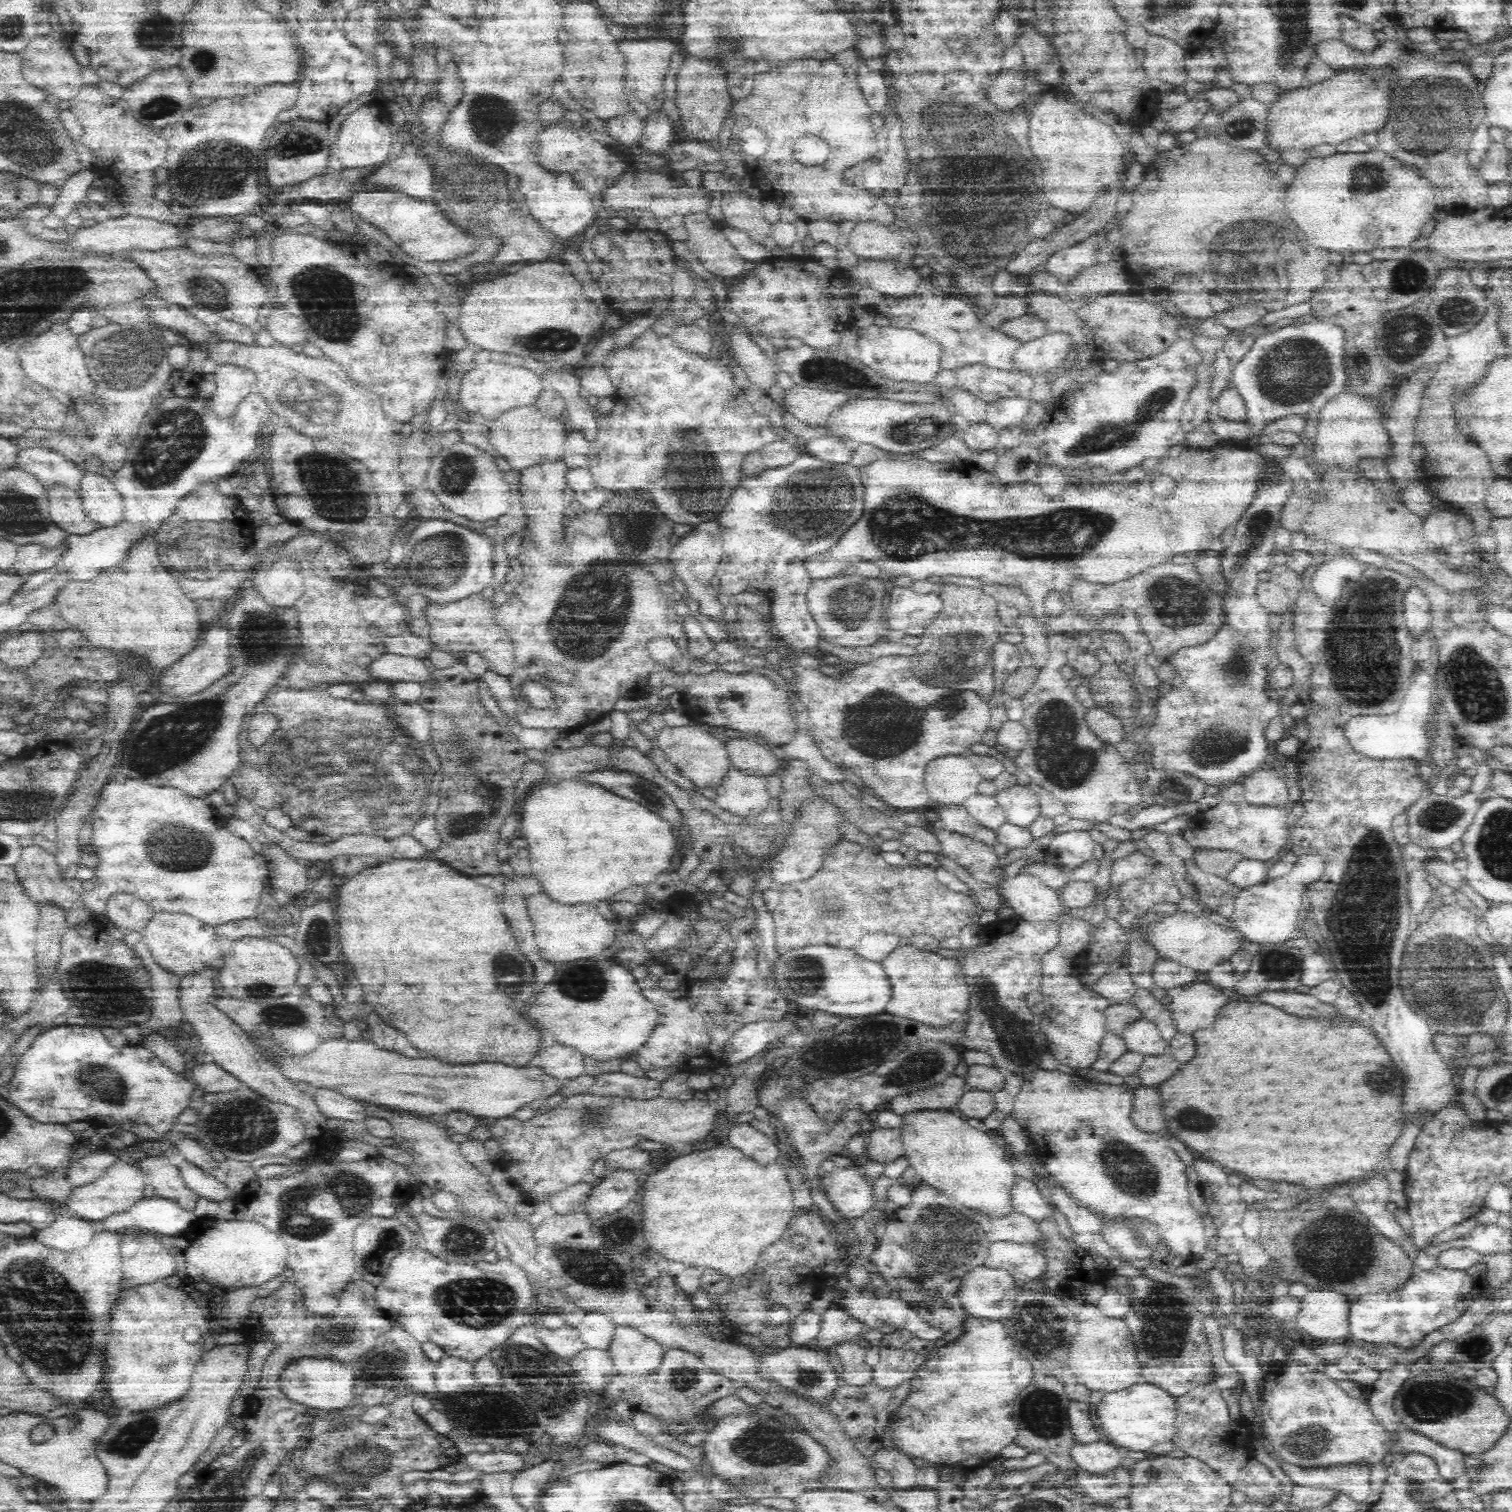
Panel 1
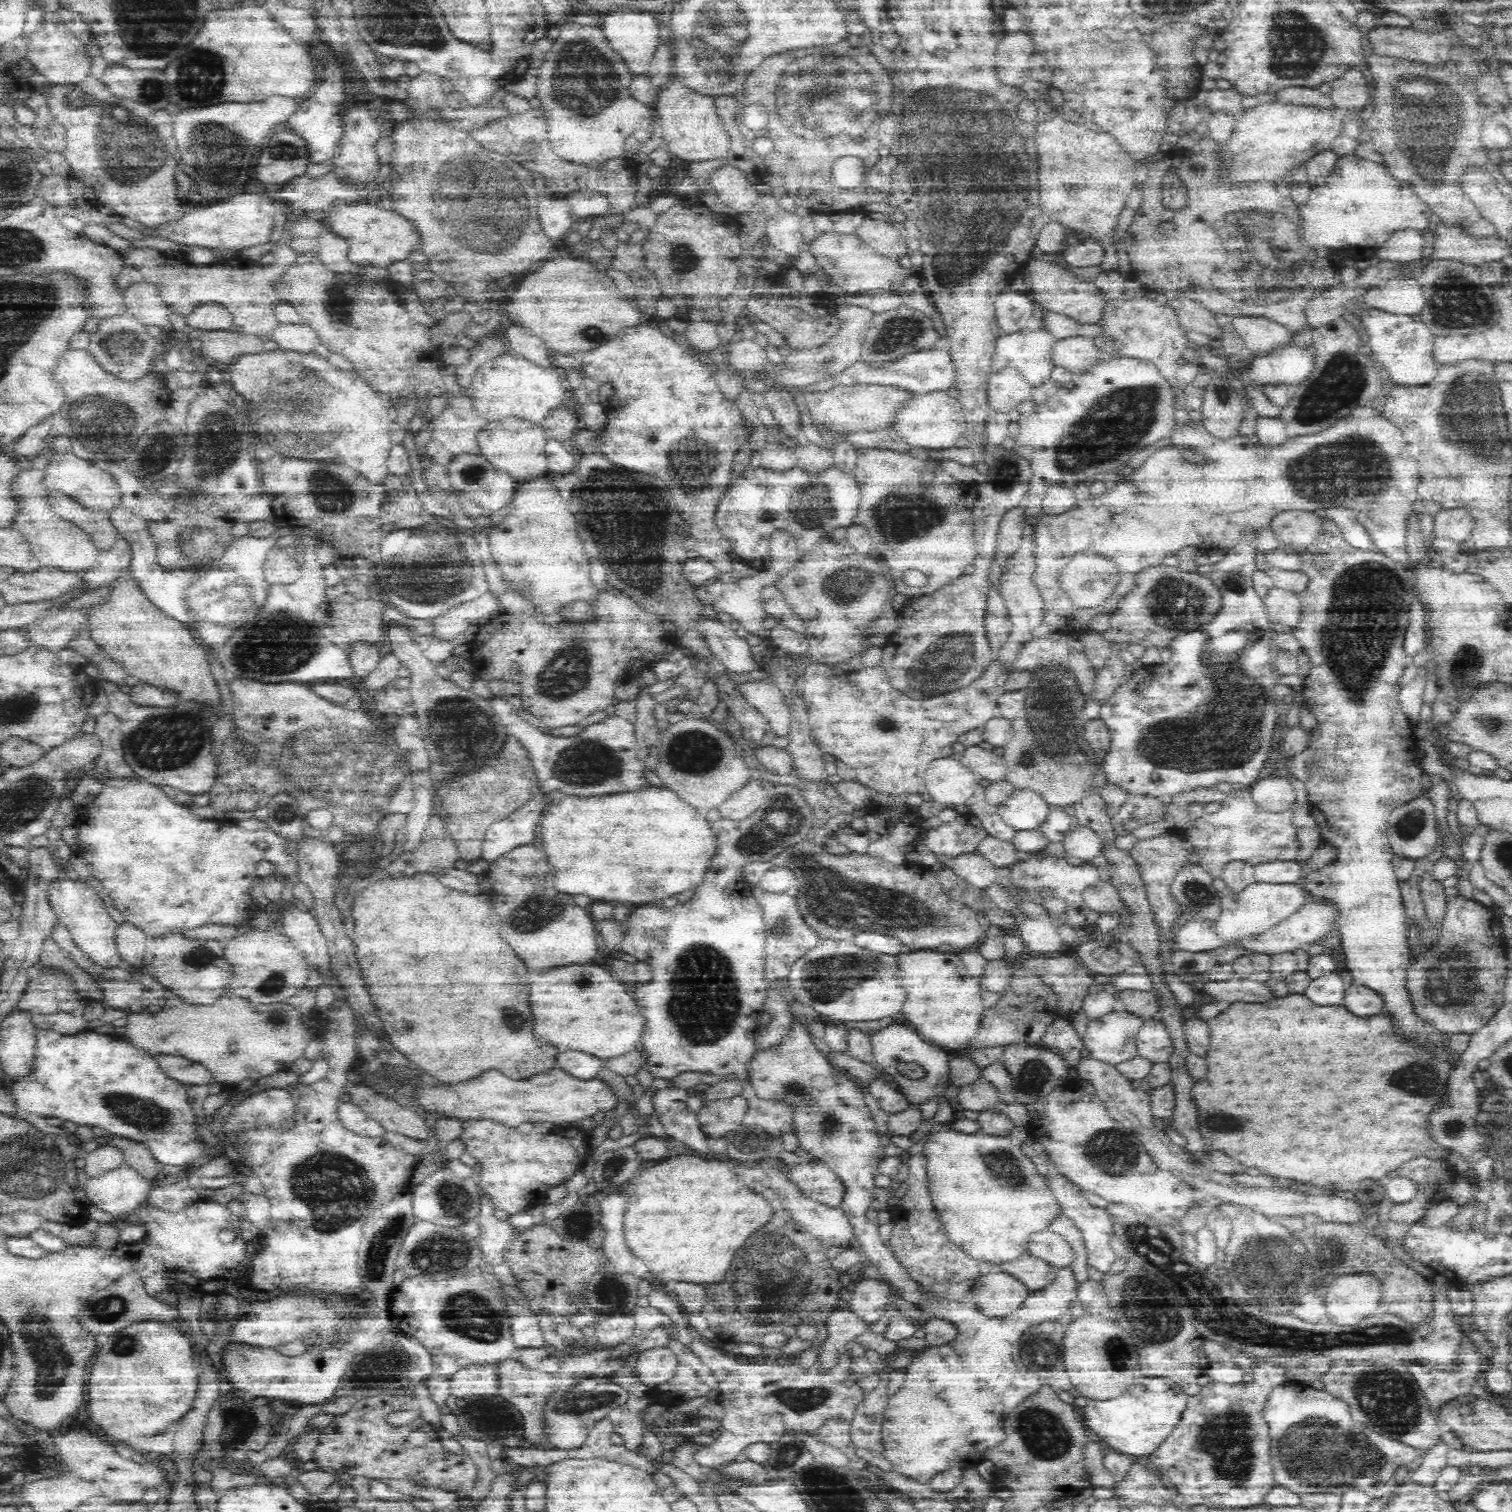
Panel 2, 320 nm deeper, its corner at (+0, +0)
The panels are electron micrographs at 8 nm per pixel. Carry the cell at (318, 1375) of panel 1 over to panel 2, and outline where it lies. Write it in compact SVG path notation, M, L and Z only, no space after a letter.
M362 1330L356 1340L342 1344L338 1348L312 1348L308 1346L302 1354L286 1356L275 1349L256 1348L244 1345L242 1342L232 1345L224 1345L222 1349L222 1364L228 1376L230 1389L248 1398L269 1398L272 1401L292 1400L302 1404L324 1404L328 1402L336 1390L342 1384L342 1376L346 1374L346 1368L350 1360L356 1354L364 1354L372 1344L372 1330Z

